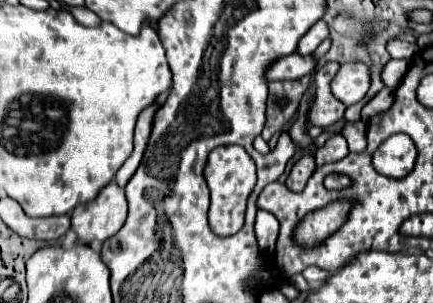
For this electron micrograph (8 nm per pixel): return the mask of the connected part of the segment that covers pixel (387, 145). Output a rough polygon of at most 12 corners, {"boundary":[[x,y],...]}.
{"boundary":[[394,134],[372,157],[386,177],[412,171],[416,147],[408,135]]}

